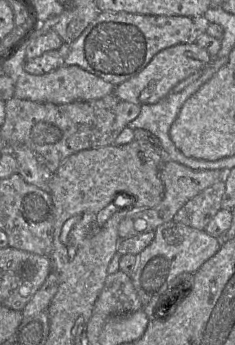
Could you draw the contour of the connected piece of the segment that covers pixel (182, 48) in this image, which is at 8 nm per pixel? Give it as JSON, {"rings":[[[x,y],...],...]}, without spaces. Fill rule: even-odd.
{"rings":[[[197,43],[177,44],[158,52],[136,76],[115,87],[115,95],[127,102],[155,104],[172,92],[172,89],[189,76],[203,70],[210,62],[209,53]]]}

